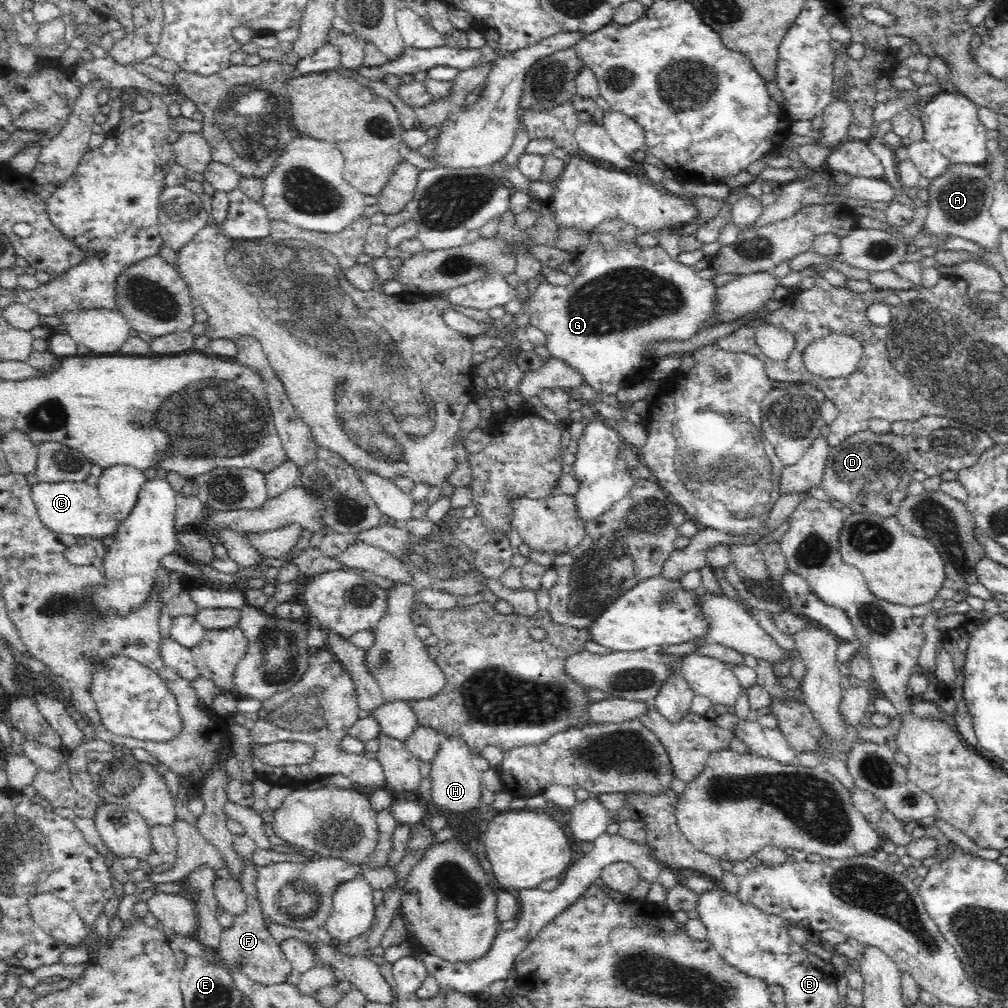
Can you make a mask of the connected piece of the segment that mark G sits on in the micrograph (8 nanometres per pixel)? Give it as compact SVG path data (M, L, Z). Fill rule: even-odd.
M607 219L603 221L598 227L591 232L590 242L578 255L578 264L580 264L580 272L578 276L572 278L572 282L564 286L554 286L547 281L541 282L536 291L530 293L527 303L521 303L523 312L528 312L530 315L529 324L539 328L544 332L547 340L545 346L550 351L550 355L553 358L562 360L570 368L577 370L584 379L583 384L588 385L590 388L595 388L597 394L616 394L618 390L630 384L639 382L641 379L646 378L650 370L652 370L654 363L657 361L652 352L654 350L654 344L660 342L660 340L690 340L693 336L698 334L700 324L706 324L714 314L716 314L716 290L717 287L712 282L712 279L700 278L696 274L693 267L686 266L678 260L670 258L670 255L664 251L660 246L654 247L636 247L634 245L634 238L638 234L642 234L642 231L636 229L634 226L619 219ZM610 233L610 235L616 235L618 239L618 246L614 246L612 250L606 250L599 241L599 234Z

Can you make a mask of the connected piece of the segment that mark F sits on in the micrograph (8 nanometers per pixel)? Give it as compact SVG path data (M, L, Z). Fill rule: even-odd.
M246 834L233 835L232 847L244 859L244 870L240 876L240 883L248 896L247 904L245 912L235 917L230 927L222 929L216 955L221 960L221 964L226 964L227 968L246 974L248 978L260 984L286 983L286 976L293 971L292 963L285 957L281 946L274 941L268 927L266 928L264 925L264 917L261 916L261 906L257 897L255 880L258 866L251 862L251 858L258 847L254 840Z

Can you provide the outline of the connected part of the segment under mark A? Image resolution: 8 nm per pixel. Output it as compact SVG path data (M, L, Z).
M950 162L940 176L930 180L930 208L924 222L924 231L962 237L988 249L988 252L998 252L1003 229L996 225L990 213L994 189L995 182L990 177L987 165Z

